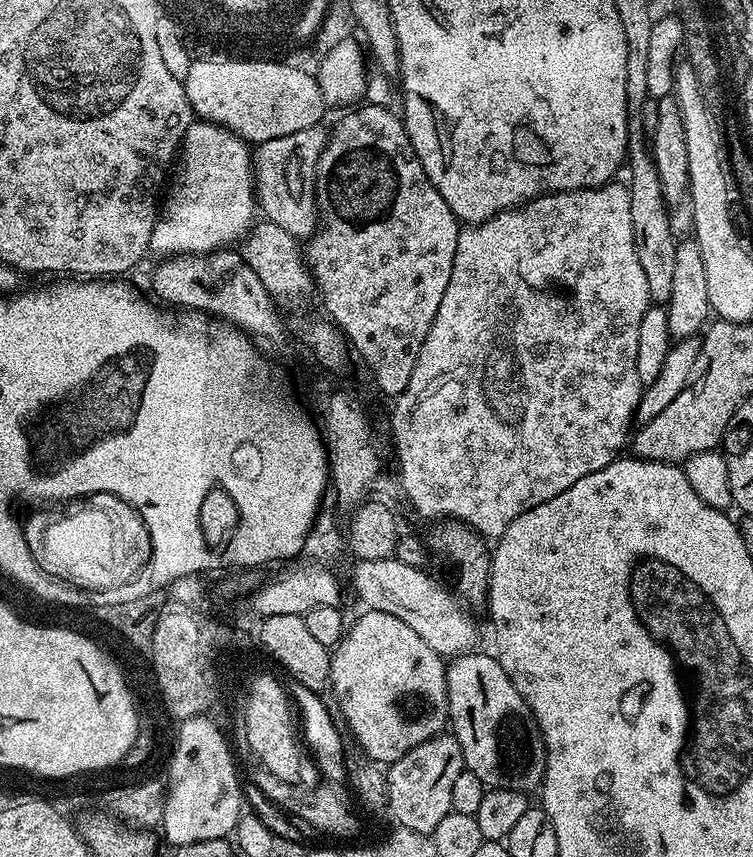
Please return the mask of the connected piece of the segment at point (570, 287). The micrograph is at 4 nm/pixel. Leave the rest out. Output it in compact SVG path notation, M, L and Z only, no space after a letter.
M609 182L603 188L579 188L573 192L550 192L546 196L539 196L515 208L508 208L504 212L494 214L489 220L480 224L465 227L458 238L458 250L454 254L454 270L450 274L450 282L446 285L446 294L442 294L442 303L438 305L438 314L434 314L434 322L430 326L430 334L426 334L426 342L422 342L422 350L418 350L418 362L414 362L414 374L410 374L408 388L395 397L392 408L392 440L396 443L396 464L400 467L400 488L408 499L408 504L427 522L436 522L441 518L460 520L468 524L485 538L498 538L526 510L534 506L542 506L550 498L562 494L578 478L586 478L594 470L602 470L611 460L621 455L620 447L627 445L630 440L630 429L636 418L636 407L640 401L642 385L638 378L638 326L642 322L642 314L650 307L648 287L646 286L646 273L642 266L638 266L638 250L634 250L634 222L630 218L630 194L623 183Z

